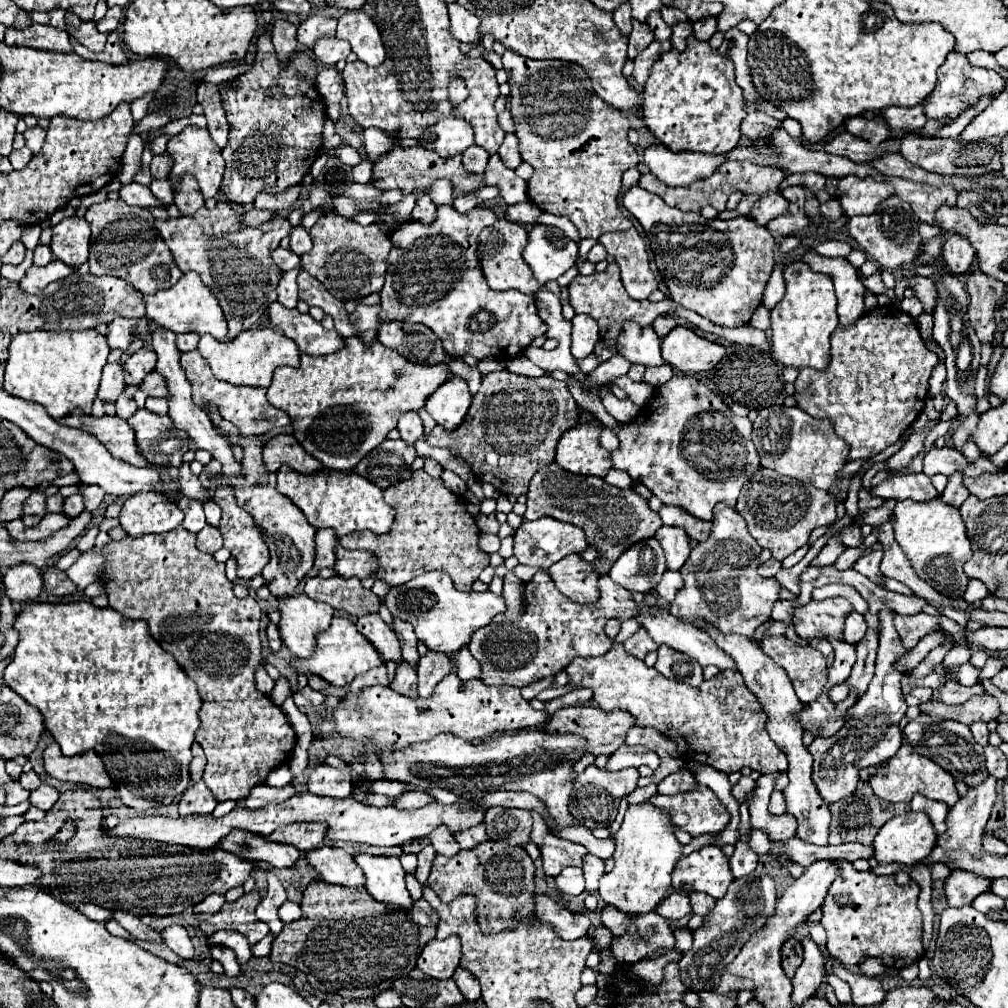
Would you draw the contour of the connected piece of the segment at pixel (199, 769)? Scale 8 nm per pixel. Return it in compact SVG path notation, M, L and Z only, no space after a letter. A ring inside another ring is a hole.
M199 743L193 745L193 761L191 761L191 781L199 781L203 777L203 769L205 769L205 753L201 749Z

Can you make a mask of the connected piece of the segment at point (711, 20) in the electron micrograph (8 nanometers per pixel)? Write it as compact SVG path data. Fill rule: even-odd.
M705 17L693 23L693 37L699 41L709 41L709 37L715 33L717 19L715 17Z

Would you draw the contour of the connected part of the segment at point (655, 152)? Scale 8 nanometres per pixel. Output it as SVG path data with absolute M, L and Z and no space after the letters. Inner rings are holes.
M653 145L643 151L643 161L663 183L679 187L711 177L719 165L727 161L725 155L705 153L673 153L665 145Z

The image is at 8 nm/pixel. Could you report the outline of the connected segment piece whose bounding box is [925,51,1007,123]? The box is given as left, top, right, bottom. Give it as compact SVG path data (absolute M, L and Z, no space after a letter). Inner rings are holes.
M953 51L947 57L947 61L941 65L941 69L939 69L937 87L925 99L925 115L927 115L927 119L939 119L939 121L951 123L961 113L965 113L967 109L975 107L981 97L985 97L985 95L987 97L997 97L1005 87L1007 87L1007 83L1005 83L1005 79L999 73L995 73L993 69L973 67L973 65L969 65L965 55Z

